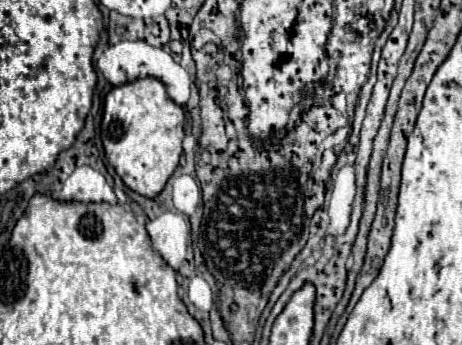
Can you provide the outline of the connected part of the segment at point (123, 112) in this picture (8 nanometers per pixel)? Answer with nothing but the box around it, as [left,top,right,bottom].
[102,79,184,197]

